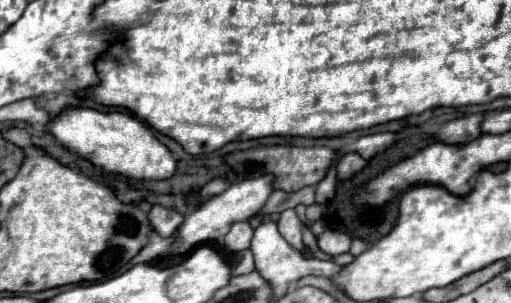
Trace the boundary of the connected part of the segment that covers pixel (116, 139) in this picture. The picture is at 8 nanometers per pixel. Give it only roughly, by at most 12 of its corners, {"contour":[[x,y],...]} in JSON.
{"contour":[[69,108],[51,134],[133,180],[165,180],[177,160],[135,116]]}

